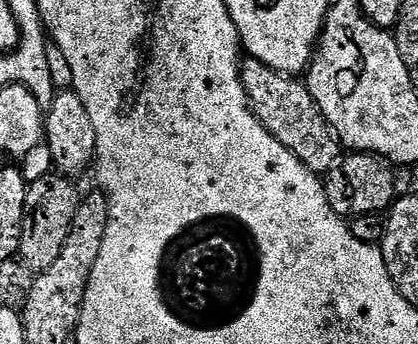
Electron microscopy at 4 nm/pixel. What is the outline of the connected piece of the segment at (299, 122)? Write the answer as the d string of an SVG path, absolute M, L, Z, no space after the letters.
M250 56L240 61L239 79L255 119L314 174L330 175L340 161L341 146L306 85L298 77L277 72Z

